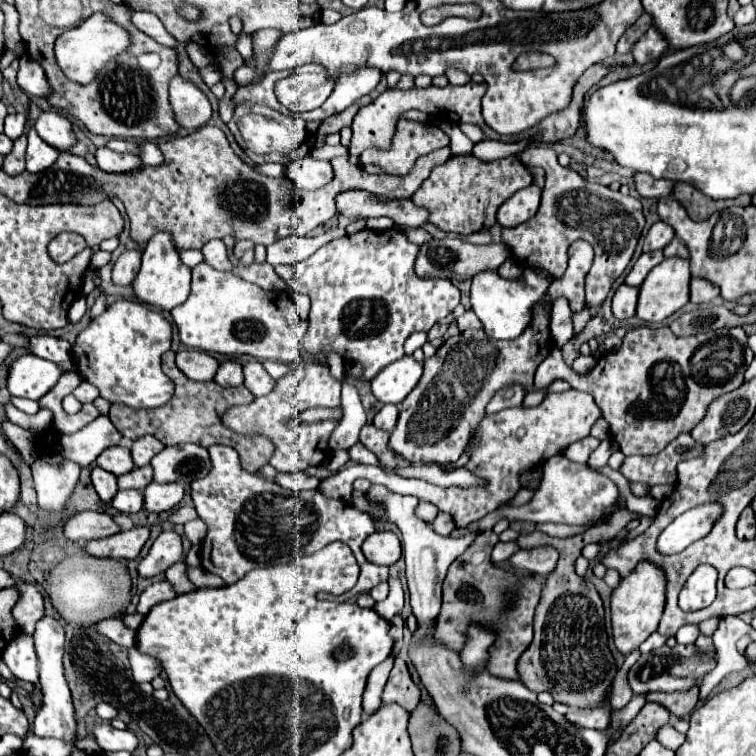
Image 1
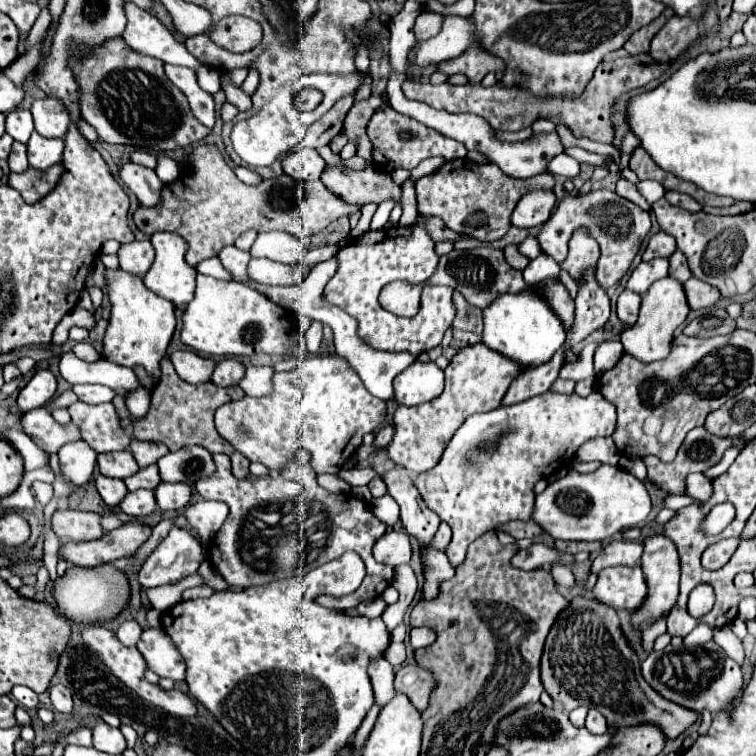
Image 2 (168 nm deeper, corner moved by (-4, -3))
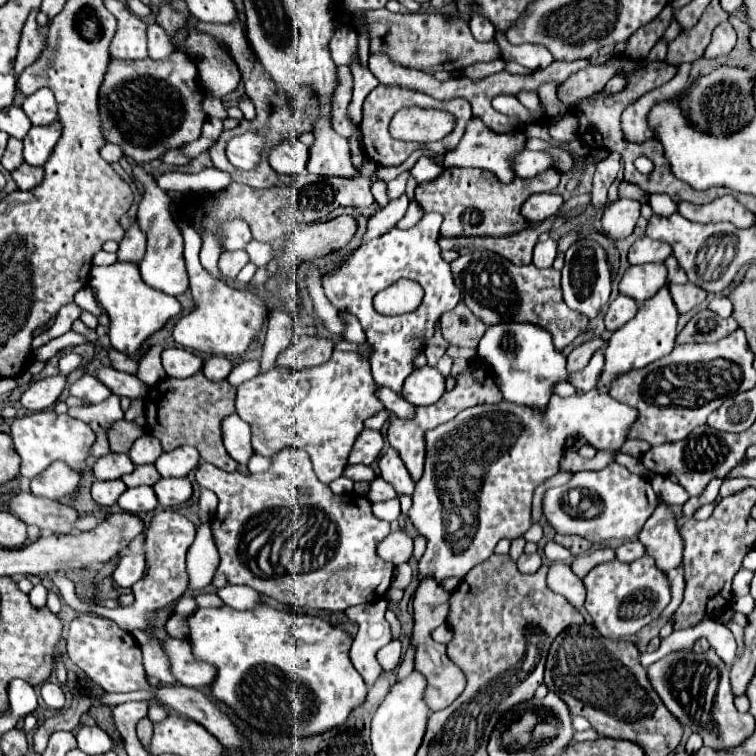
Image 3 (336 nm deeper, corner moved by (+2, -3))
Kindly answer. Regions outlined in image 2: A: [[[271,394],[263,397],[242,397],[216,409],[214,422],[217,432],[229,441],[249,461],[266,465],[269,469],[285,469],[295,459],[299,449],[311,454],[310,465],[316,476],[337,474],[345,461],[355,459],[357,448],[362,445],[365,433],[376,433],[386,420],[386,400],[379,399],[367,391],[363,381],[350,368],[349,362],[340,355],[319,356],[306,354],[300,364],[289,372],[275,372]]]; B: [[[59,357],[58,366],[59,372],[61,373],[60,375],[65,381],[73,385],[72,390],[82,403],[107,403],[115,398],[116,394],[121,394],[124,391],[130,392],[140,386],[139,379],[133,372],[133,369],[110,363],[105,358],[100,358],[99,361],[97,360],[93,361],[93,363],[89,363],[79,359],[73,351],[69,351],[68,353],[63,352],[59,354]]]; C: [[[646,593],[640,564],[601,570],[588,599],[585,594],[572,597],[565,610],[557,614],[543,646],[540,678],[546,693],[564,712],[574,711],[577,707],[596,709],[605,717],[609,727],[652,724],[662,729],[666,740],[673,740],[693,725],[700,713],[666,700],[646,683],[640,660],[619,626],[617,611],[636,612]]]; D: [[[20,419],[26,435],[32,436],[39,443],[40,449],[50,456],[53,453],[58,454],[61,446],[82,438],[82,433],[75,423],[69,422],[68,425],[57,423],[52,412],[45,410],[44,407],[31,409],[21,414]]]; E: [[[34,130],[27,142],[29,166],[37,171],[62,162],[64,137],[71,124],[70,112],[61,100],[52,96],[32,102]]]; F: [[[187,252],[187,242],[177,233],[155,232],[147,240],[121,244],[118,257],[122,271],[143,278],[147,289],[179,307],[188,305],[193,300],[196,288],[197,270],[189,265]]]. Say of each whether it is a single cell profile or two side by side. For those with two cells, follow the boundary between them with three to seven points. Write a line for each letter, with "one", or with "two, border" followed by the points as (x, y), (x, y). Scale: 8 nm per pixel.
A: one
B: two, border (73, 386), (75, 384), (98, 383), (108, 386), (116, 393)
C: two, border (590, 596), (604, 603), (617, 610)
D: one
E: two, border (34, 130), (49, 138), (63, 138)
F: two, border (149, 238), (154, 250), (154, 257), (146, 273), (141, 277)

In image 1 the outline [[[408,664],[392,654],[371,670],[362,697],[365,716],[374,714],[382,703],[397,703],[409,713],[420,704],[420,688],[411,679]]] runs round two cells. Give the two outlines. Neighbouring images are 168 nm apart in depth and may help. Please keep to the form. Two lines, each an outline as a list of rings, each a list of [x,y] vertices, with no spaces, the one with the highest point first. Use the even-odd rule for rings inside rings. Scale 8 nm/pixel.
[[[395,654],[389,655],[384,662],[371,670],[362,697],[364,715],[374,714],[382,705],[382,693],[393,669]]]
[[[398,655],[394,657],[393,669],[382,693],[382,703],[397,703],[412,713],[420,704],[421,692],[409,674],[409,662],[403,662]]]

